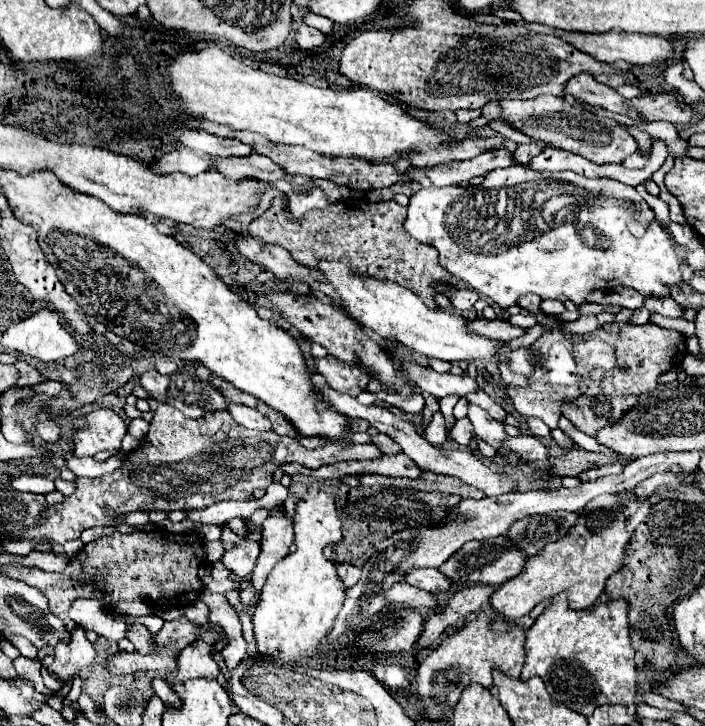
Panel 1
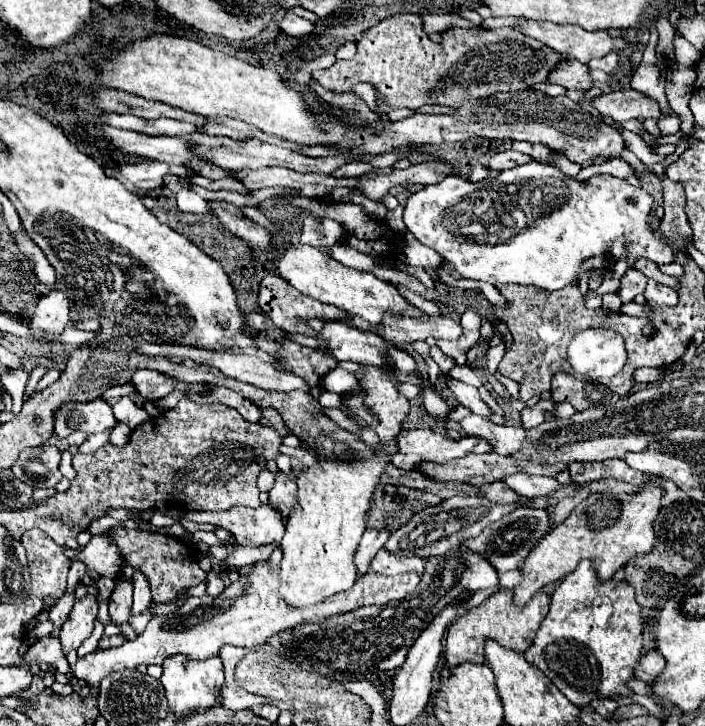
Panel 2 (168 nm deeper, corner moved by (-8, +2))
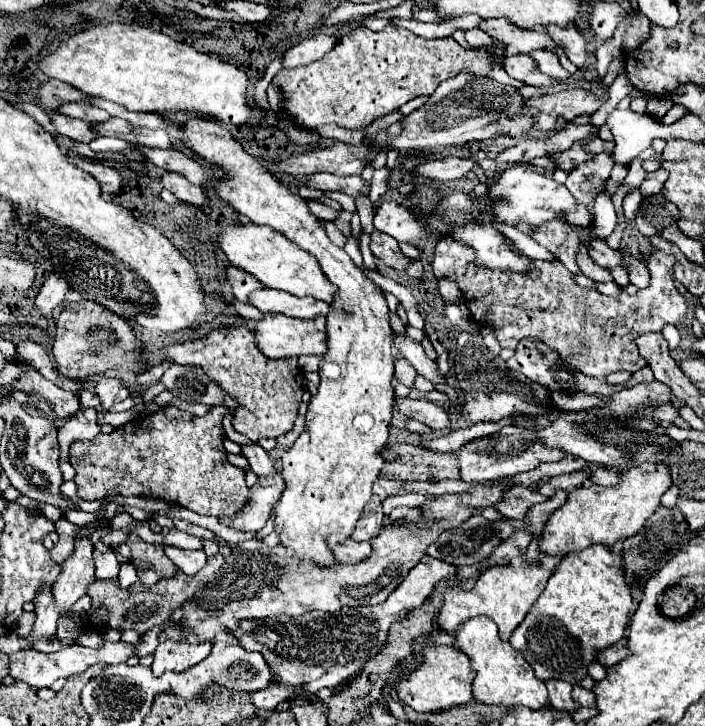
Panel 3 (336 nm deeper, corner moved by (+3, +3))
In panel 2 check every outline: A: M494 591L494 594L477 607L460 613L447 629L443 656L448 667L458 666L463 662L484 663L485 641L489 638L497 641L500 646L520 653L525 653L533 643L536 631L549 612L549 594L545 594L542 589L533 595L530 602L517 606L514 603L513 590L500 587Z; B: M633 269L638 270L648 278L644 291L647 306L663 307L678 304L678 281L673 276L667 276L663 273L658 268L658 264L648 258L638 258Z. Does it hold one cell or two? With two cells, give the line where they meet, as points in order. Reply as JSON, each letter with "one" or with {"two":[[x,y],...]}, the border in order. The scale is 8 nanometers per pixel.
{"A":"one","B":{"two":[[648,279],[653,279],[664,285],[670,285],[676,291]]}}

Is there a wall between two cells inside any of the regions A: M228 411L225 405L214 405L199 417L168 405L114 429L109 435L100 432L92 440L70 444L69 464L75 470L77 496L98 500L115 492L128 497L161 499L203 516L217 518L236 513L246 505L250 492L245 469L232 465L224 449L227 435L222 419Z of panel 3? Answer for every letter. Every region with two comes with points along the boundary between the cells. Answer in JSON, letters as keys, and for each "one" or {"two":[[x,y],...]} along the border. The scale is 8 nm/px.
{"A":"one"}

